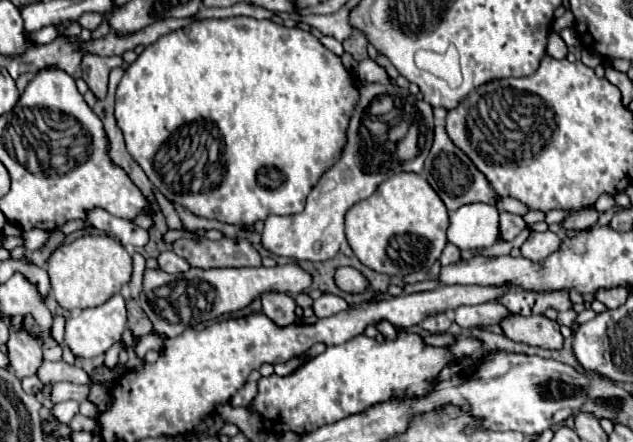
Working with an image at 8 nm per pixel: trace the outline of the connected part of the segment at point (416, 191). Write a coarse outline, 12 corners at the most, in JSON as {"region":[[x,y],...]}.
{"region":[[397,173],[345,217],[357,259],[429,269],[449,215],[419,173]]}

